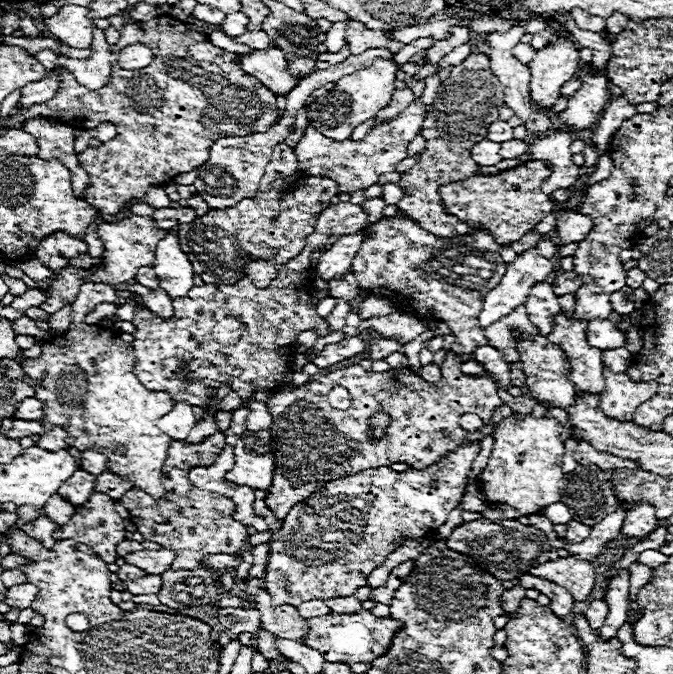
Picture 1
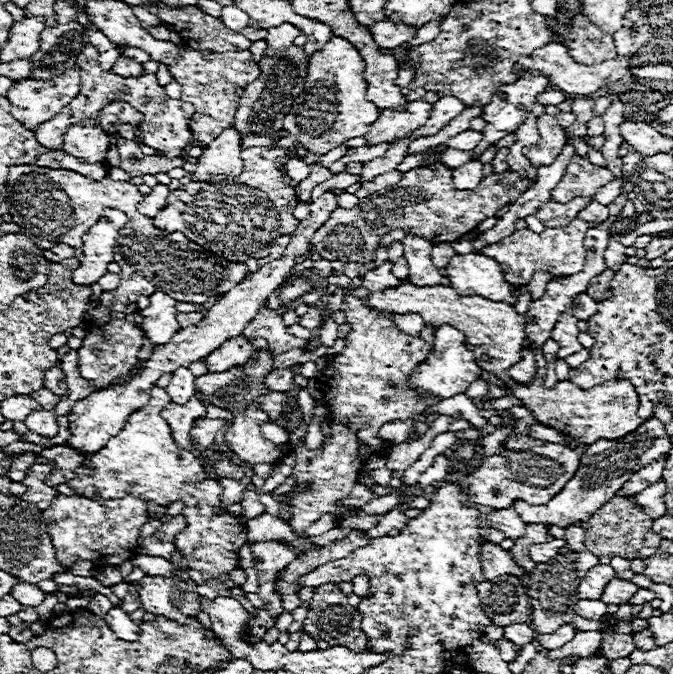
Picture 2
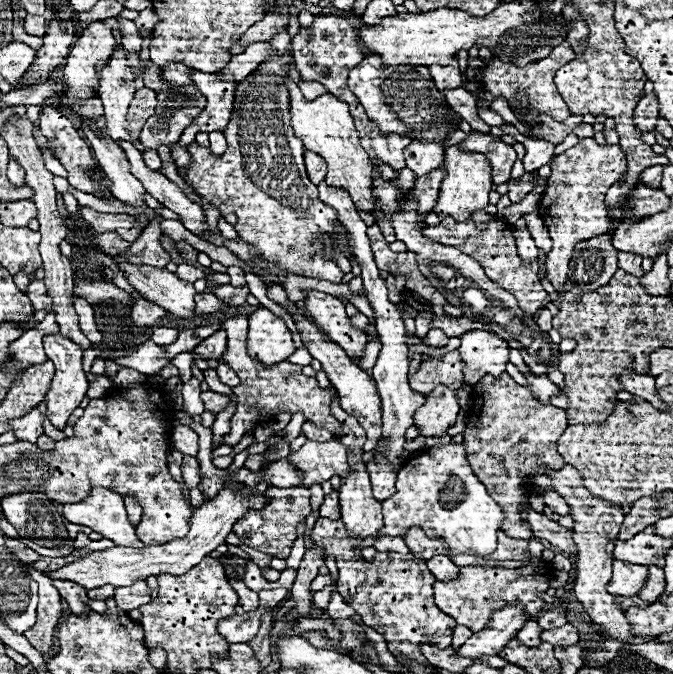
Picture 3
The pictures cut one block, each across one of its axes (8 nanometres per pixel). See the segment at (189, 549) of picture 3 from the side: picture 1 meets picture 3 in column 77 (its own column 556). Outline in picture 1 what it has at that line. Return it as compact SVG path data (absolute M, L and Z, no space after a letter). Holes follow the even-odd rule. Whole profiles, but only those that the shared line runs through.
M574 556L538 564L538 566L530 568L530 572L540 578L560 584L562 588L566 588L572 594L572 598L576 602L588 600L588 596L596 584L594 566L586 560L576 560Z

